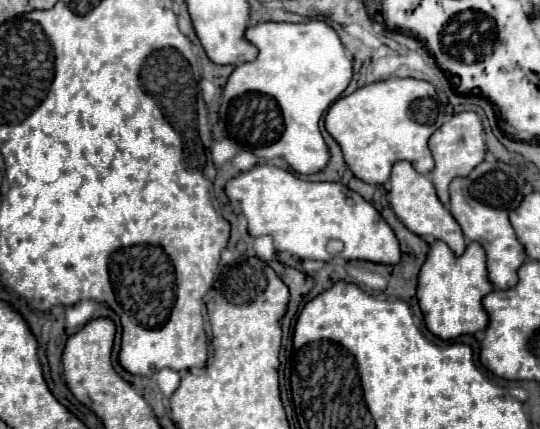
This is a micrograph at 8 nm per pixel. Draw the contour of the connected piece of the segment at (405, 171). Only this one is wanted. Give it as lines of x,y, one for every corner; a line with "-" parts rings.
399,161
393,167
389,185
391,185
389,187
391,207
393,207
395,215
401,219
401,223
405,223
405,227
409,231
413,231
415,235
421,235
421,237
433,237
433,239
445,241
455,255
461,255
465,251
467,243
465,243
463,231
461,231
459,223
453,219
453,215
439,201
439,197
435,193
435,187
431,183
431,177
417,173
409,161

